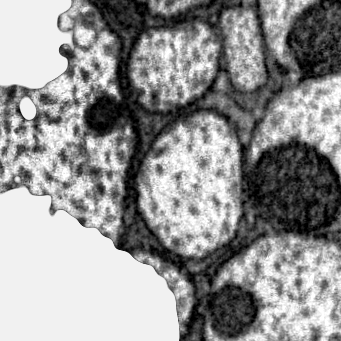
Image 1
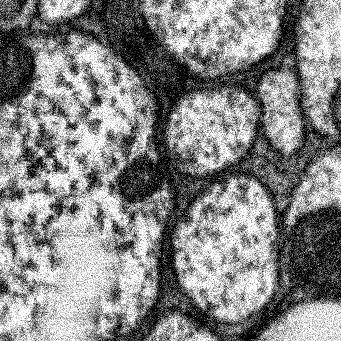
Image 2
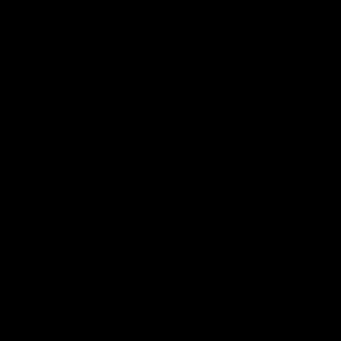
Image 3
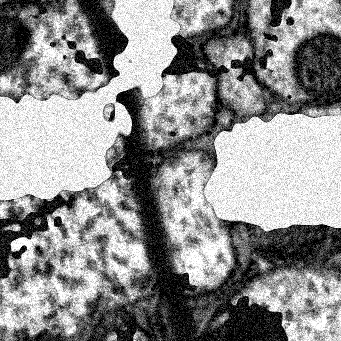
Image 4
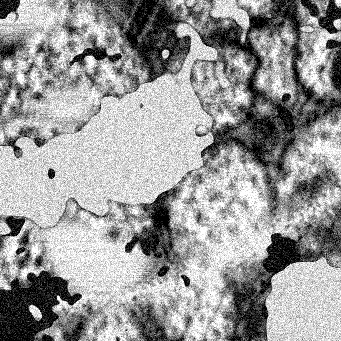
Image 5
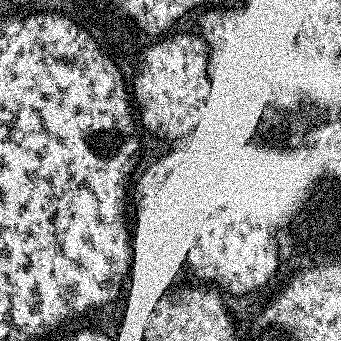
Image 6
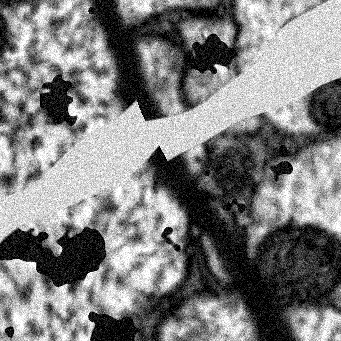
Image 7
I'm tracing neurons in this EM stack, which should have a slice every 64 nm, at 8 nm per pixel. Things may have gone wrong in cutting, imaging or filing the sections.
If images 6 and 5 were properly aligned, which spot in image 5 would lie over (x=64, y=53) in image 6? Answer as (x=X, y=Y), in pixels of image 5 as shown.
(x=93, y=42)

